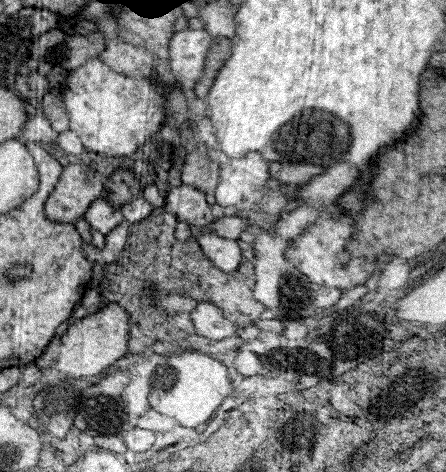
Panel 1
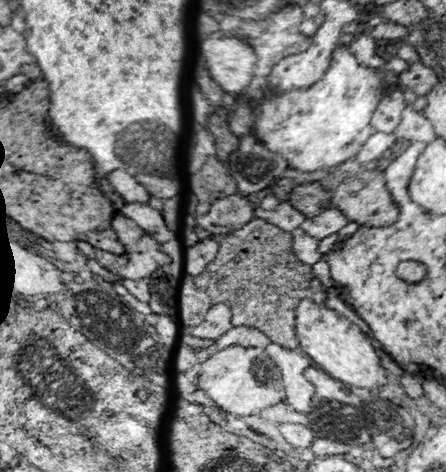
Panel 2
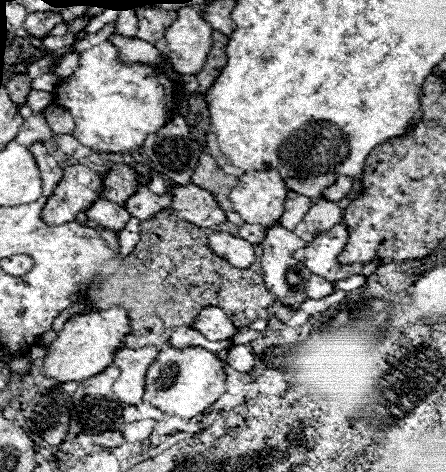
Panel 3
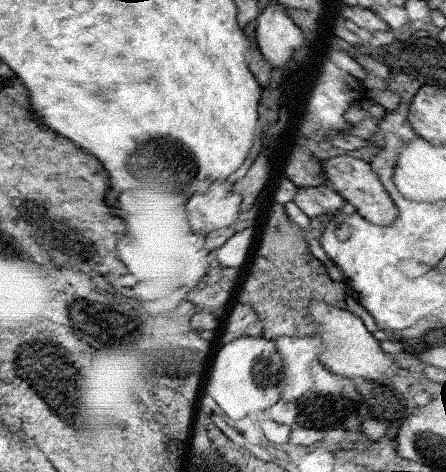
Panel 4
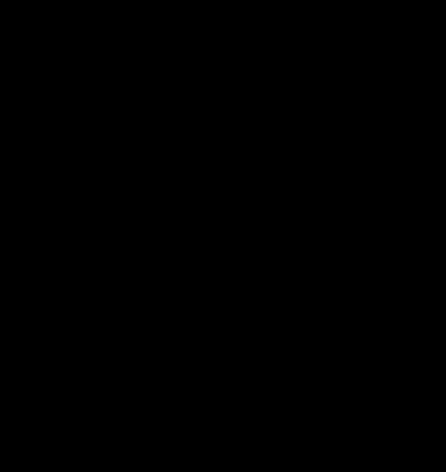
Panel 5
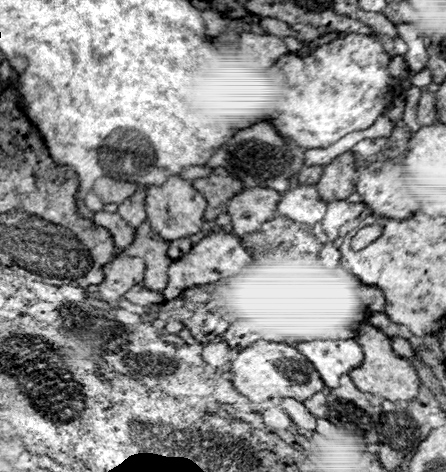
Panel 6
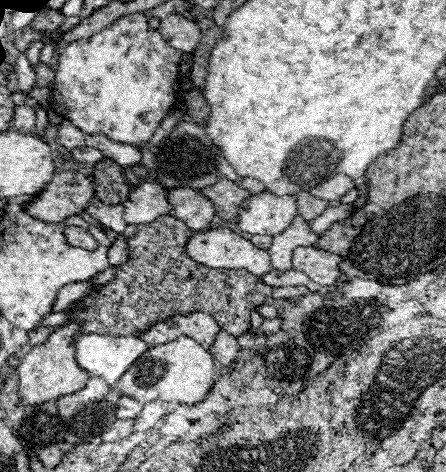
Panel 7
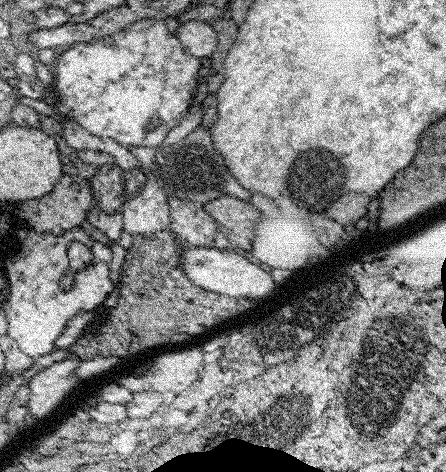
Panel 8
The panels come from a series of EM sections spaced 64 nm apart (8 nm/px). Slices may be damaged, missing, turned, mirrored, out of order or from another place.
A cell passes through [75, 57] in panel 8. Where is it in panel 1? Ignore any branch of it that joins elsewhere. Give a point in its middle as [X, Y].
[110, 115]

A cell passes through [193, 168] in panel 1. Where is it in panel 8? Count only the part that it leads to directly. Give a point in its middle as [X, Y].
[236, 219]

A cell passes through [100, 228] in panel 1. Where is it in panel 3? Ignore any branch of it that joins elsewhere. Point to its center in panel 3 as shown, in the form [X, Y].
[114, 217]

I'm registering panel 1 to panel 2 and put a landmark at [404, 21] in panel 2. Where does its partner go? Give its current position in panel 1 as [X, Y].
[38, 30]

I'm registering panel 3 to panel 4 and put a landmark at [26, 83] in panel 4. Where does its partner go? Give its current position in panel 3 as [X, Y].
[423, 81]

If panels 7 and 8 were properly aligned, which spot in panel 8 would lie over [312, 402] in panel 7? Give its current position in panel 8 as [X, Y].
[298, 375]

